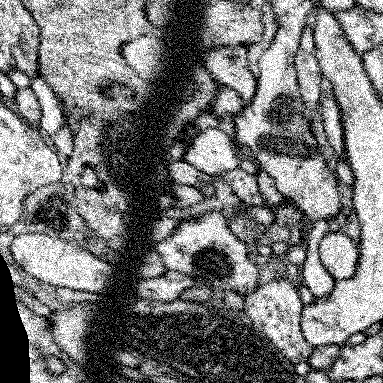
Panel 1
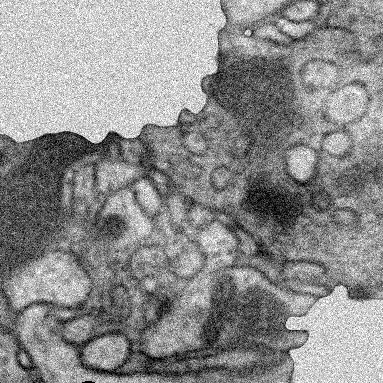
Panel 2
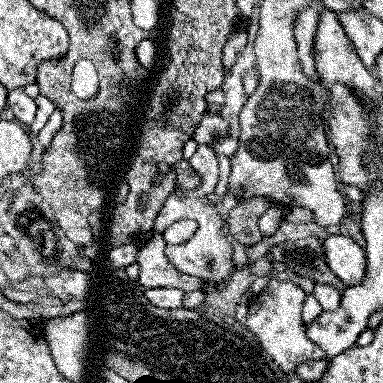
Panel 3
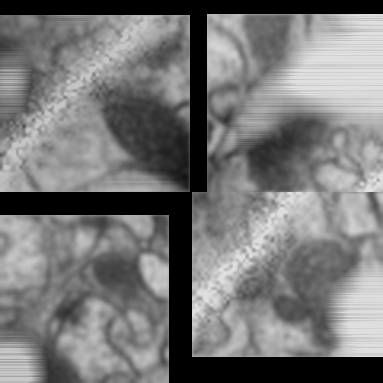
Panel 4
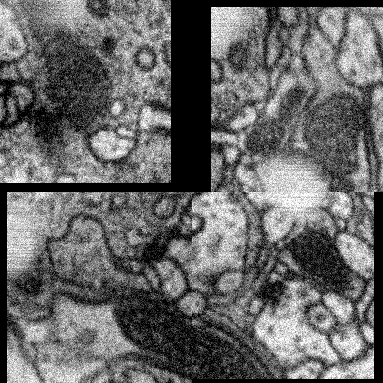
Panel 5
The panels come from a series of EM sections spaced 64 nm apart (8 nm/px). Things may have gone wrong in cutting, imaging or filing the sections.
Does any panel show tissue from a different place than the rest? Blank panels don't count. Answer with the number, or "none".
none

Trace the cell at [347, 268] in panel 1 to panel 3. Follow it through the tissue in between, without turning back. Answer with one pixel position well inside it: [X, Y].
[346, 261]

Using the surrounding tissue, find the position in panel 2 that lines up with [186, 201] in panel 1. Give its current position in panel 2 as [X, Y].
[173, 217]

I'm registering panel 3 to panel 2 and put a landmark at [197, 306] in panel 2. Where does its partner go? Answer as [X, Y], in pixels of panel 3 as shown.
[285, 171]

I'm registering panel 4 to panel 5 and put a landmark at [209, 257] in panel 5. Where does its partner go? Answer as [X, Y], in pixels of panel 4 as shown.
[11, 274]

